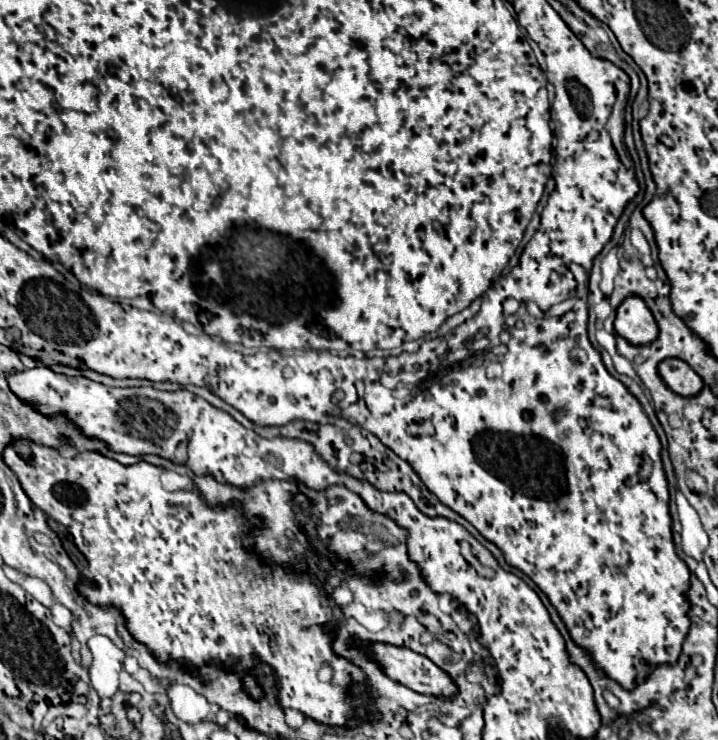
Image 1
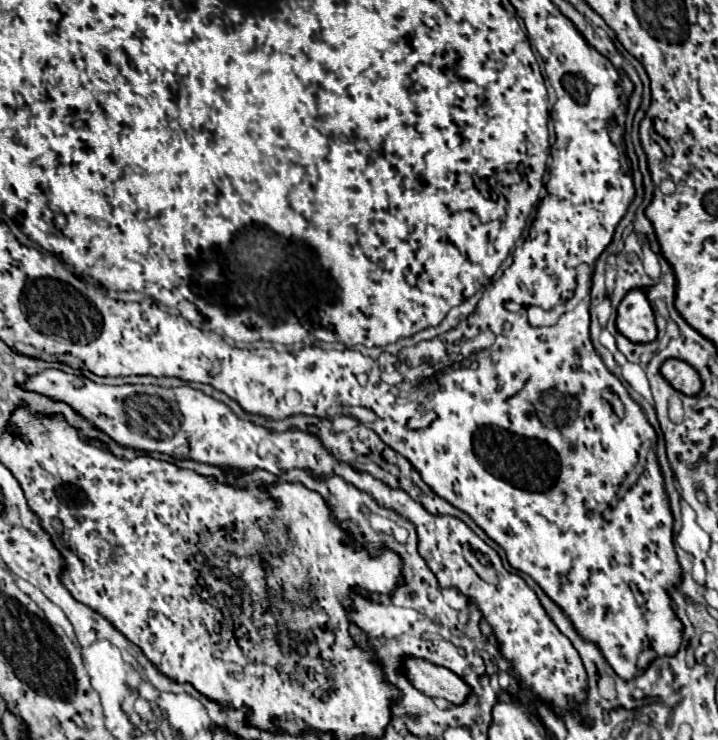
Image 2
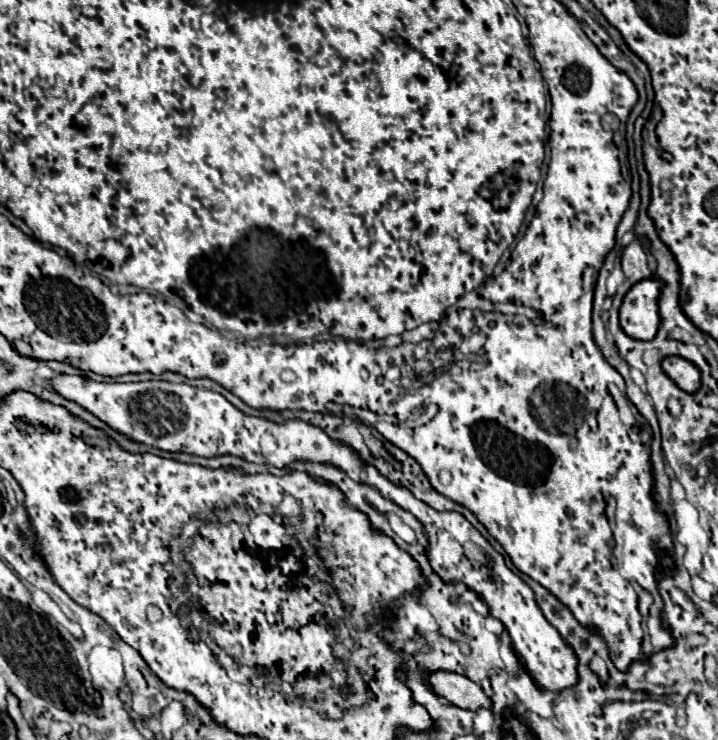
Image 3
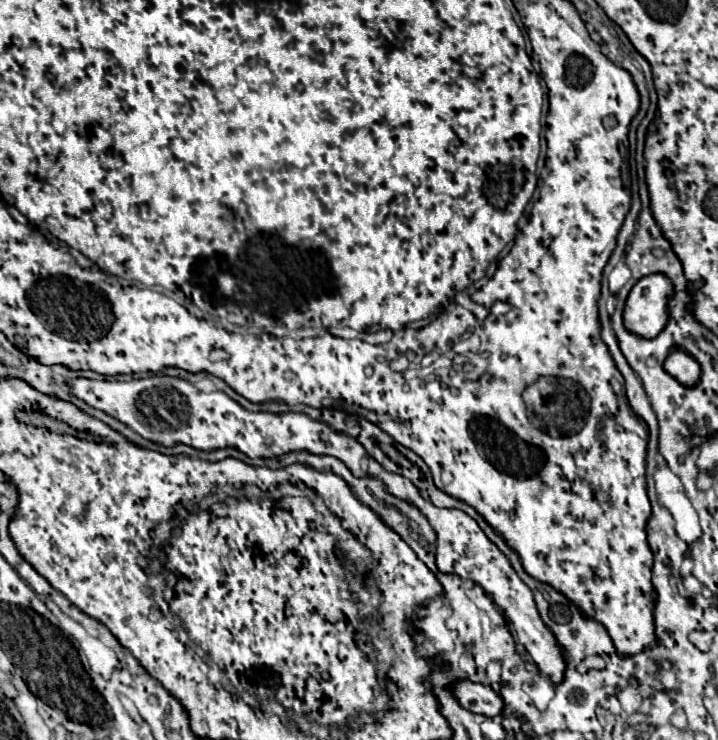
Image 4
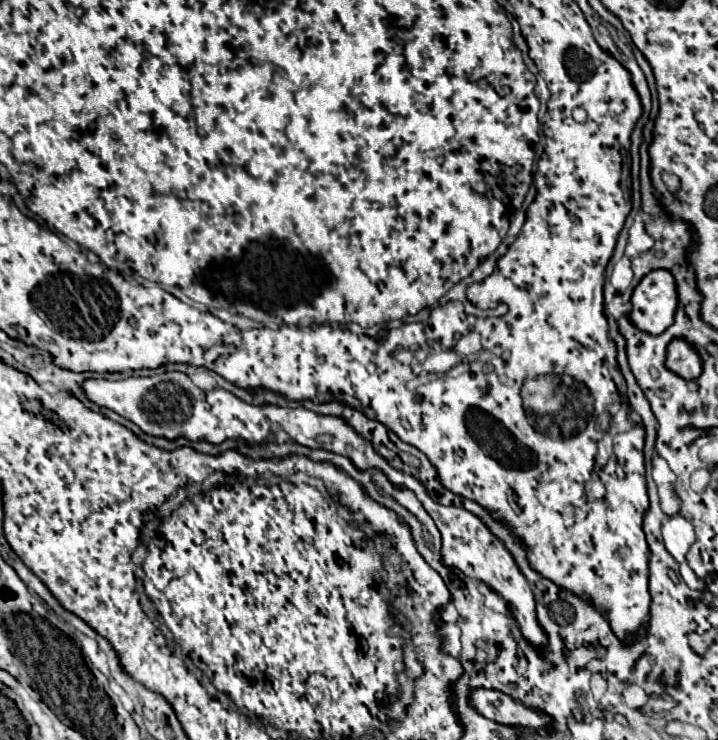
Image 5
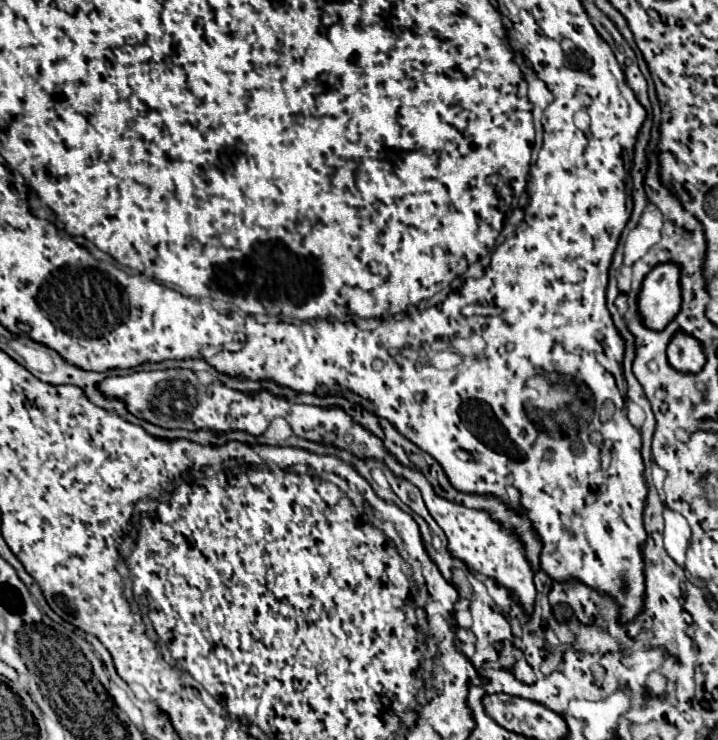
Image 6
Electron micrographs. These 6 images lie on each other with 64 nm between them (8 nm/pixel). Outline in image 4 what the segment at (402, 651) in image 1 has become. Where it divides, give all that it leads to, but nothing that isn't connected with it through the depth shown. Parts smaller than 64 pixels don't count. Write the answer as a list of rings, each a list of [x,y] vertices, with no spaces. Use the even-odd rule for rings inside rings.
[[[462,680],[456,684],[454,694],[456,694],[458,702],[474,714],[482,714],[488,718],[504,714],[502,696],[498,692],[494,692],[492,688],[486,688],[484,684],[474,684],[470,680]]]

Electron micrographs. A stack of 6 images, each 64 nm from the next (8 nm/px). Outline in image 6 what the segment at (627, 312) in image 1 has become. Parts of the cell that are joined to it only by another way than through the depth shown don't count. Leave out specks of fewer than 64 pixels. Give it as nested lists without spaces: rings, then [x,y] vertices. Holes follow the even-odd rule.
[[[658,264],[642,282],[638,308],[642,320],[652,330],[662,330],[680,310],[680,268]]]

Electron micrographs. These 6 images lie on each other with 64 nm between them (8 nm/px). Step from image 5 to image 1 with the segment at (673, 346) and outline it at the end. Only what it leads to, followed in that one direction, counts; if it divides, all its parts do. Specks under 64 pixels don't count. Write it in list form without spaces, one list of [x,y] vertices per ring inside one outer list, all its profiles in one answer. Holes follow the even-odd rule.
[[[666,358],[658,364],[658,374],[662,376],[664,384],[678,396],[696,396],[702,390],[702,378],[678,358]]]

